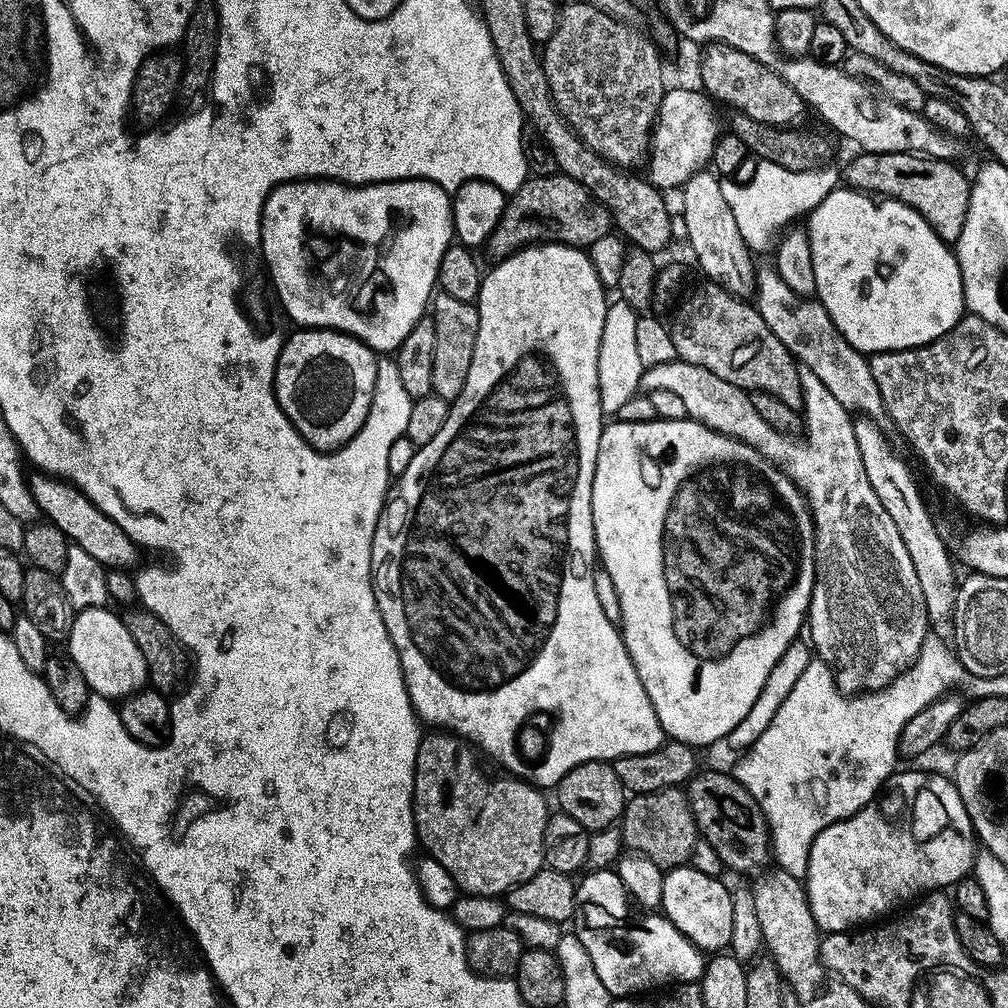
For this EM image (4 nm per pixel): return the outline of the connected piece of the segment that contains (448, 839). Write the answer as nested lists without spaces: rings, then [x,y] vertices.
[[[436,730],[431,733],[433,736],[425,735],[420,742],[420,753],[416,763],[416,785],[414,786],[414,818],[416,819],[416,834],[418,844],[421,849],[425,848],[427,855],[438,861],[446,868],[451,878],[457,883],[458,888],[465,897],[482,896],[504,898],[513,888],[517,888],[522,882],[530,882],[546,867],[544,851],[546,851],[546,830],[550,817],[548,810],[548,800],[543,791],[537,788],[535,784],[529,784],[527,780],[518,780],[508,774],[499,774],[492,776],[487,780],[484,772],[480,769],[481,757],[473,745],[465,742],[461,737],[455,734],[449,734],[443,730]]]

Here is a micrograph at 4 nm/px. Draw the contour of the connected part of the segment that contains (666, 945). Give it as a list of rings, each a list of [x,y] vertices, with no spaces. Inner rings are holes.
[[[663,915],[645,916],[648,917],[644,920],[644,928],[587,928],[584,924],[575,925],[575,934],[589,951],[594,970],[613,998],[636,998],[647,988],[703,981],[705,953],[695,948],[690,938],[683,936]]]

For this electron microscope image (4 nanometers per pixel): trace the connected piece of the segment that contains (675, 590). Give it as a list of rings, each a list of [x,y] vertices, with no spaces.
[[[689,418],[684,420],[651,419],[646,421],[645,424],[609,423],[602,434],[598,466],[594,474],[594,494],[592,495],[598,560],[610,574],[610,578],[614,578],[614,587],[618,590],[618,598],[622,602],[622,635],[624,644],[627,646],[630,658],[638,670],[638,678],[642,678],[642,686],[646,686],[646,694],[658,714],[660,725],[664,728],[665,737],[677,744],[687,744],[690,748],[703,750],[703,748],[710,747],[711,744],[718,743],[719,740],[720,743],[727,741],[728,735],[738,727],[742,722],[742,718],[746,718],[746,714],[750,714],[751,708],[754,707],[754,702],[758,702],[758,698],[762,698],[762,690],[766,686],[766,681],[770,679],[774,666],[778,666],[778,662],[782,662],[786,650],[790,650],[790,646],[801,639],[800,631],[802,633],[805,631],[806,621],[809,619],[809,612],[811,610],[811,598],[816,584],[816,526],[808,502],[800,488],[785,472],[776,467],[775,464],[764,457],[758,450],[743,444],[741,441],[736,441],[732,437],[716,433],[714,430],[708,429],[707,426],[699,424],[696,420]]]

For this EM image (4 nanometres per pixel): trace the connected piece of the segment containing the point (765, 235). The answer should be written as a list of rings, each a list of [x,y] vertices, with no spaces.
[[[761,161],[752,182],[740,185],[732,178],[722,182],[723,194],[737,219],[739,232],[753,253],[771,253],[776,242],[774,235],[778,236],[782,229],[795,223],[794,220],[800,216],[811,215],[830,196],[833,191],[831,187],[810,188],[810,177],[809,171],[790,171],[776,163]]]

